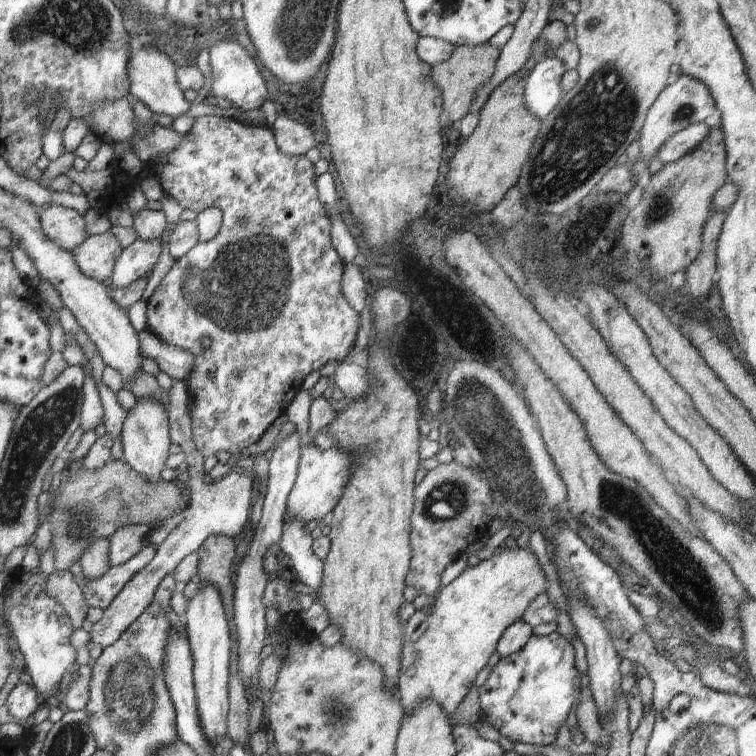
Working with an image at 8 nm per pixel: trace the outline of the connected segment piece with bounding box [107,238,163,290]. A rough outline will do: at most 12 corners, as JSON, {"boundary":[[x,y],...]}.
{"boundary":[[137,238],[124,248],[107,285],[128,288],[151,274],[162,254],[158,240]]}

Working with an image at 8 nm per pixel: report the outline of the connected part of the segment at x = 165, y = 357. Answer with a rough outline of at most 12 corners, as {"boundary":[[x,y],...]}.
{"boundary":[[138,334],[140,353],[156,360],[173,380],[188,379],[192,354],[158,339]]}

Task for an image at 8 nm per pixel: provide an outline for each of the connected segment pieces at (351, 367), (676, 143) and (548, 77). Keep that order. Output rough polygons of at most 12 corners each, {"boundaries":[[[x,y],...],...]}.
{"boundaries":[[[339,362],[330,378],[345,398],[362,398],[367,367]],[[705,122],[692,124],[662,144],[657,159],[680,160],[708,136]],[[559,58],[538,61],[524,106],[544,121],[563,96]]]}

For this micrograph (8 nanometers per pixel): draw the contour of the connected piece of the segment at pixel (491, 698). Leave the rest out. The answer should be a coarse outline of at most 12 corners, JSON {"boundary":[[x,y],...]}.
{"boundary":[[530,636],[479,688],[480,720],[555,745],[580,698],[571,642]]}

